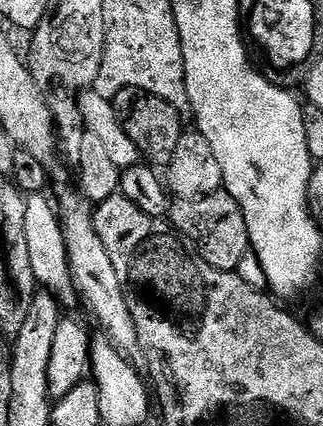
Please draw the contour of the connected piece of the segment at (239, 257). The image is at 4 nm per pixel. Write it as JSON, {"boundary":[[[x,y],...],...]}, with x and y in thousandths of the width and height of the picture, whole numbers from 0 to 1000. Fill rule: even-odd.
{"boundary":[[[693,446],[604,469],[542,467],[529,477],[520,516],[539,528],[539,538],[567,545],[610,577],[632,615],[644,615],[644,624],[669,624],[669,634],[737,638],[762,601],[768,610],[777,599],[768,521],[755,521],[755,493],[743,493],[731,465],[718,465],[718,455]]]}

